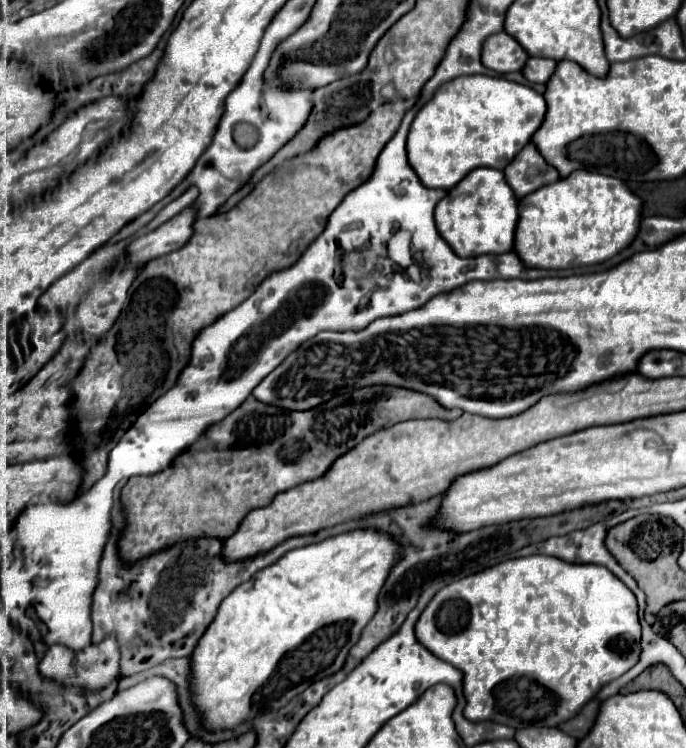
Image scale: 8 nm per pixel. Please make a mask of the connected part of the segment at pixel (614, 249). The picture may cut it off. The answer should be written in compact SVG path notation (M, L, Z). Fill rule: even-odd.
M572 171L568 177L518 201L514 251L528 267L572 269L602 263L628 247L640 229L642 201L622 179L592 171Z

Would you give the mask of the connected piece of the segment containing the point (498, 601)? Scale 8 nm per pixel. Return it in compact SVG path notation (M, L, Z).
M530 555L530 557L502 561L494 567L488 567L474 575L462 577L462 579L452 581L450 585L442 587L432 597L432 601L426 605L422 615L418 617L416 637L436 657L442 657L444 661L454 665L458 671L462 671L464 697L466 697L464 717L468 721L494 721L494 723L502 723L502 725L508 725L514 729L522 729L522 727L530 727L530 725L538 725L538 727L560 725L562 721L574 717L584 707L584 703L590 701L604 685L618 679L630 667L634 667L640 657L640 621L638 621L638 605L636 605L634 593L622 581L618 581L614 575L610 575L610 571L606 571L606 567L566 563L556 557L546 557L546 555Z

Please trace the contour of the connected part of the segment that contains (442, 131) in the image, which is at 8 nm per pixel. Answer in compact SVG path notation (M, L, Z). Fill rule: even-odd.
M464 75L460 79L452 79L450 83L440 85L434 97L416 113L406 145L408 163L424 187L432 189L450 189L476 167L492 167L502 171L512 161L512 157L532 139L534 131L544 121L544 113L544 97L526 85L488 75Z

